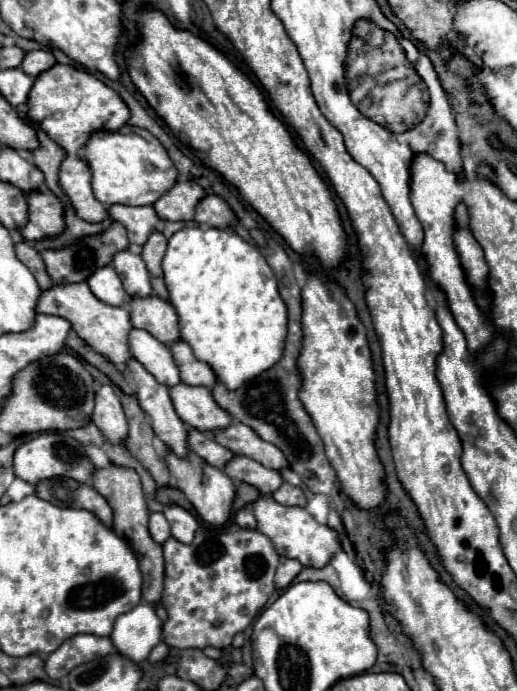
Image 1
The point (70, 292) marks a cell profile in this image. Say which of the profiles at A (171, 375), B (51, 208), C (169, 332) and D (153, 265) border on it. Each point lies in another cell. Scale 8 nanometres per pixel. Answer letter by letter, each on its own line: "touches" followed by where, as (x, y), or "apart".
A: touches (128, 343)
B: apart
C: touches (129, 316)
D: apart

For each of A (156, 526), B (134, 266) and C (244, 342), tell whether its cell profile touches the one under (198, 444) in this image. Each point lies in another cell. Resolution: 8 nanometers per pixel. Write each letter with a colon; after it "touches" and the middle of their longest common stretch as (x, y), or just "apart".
A: apart
B: apart
C: apart

